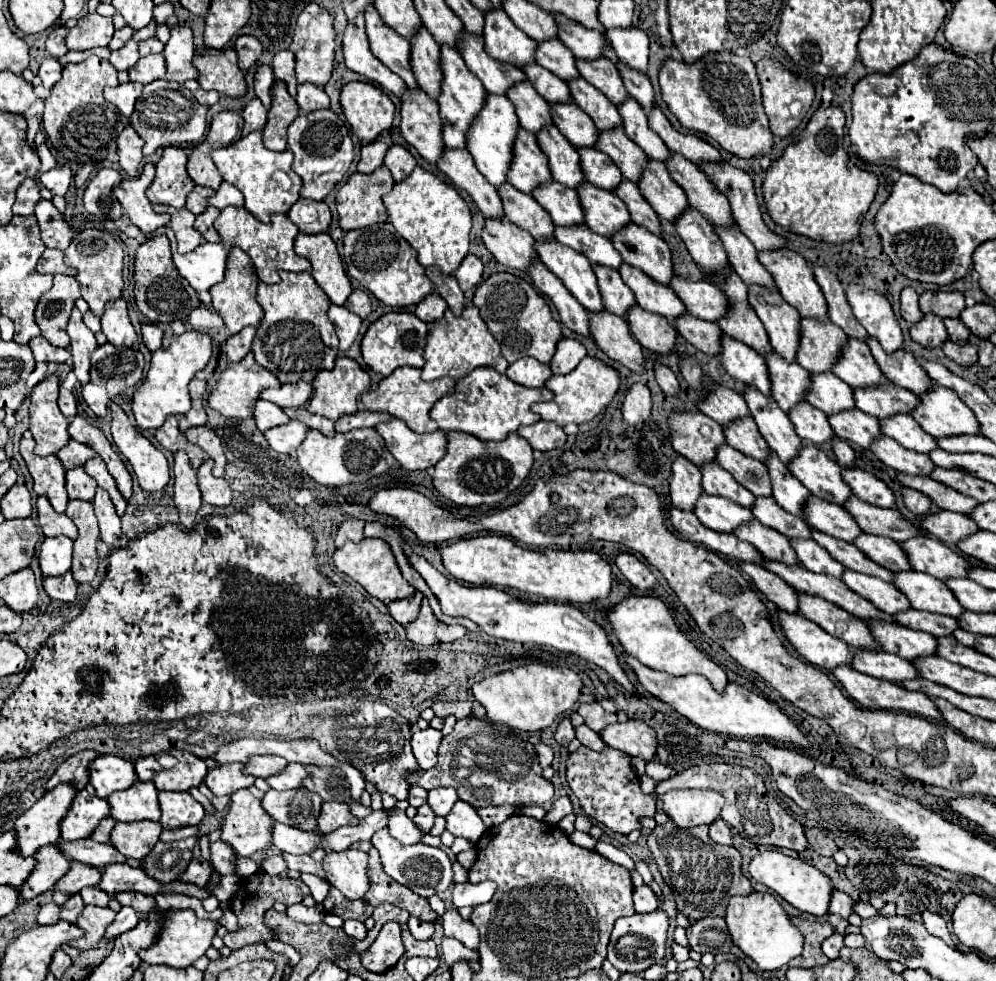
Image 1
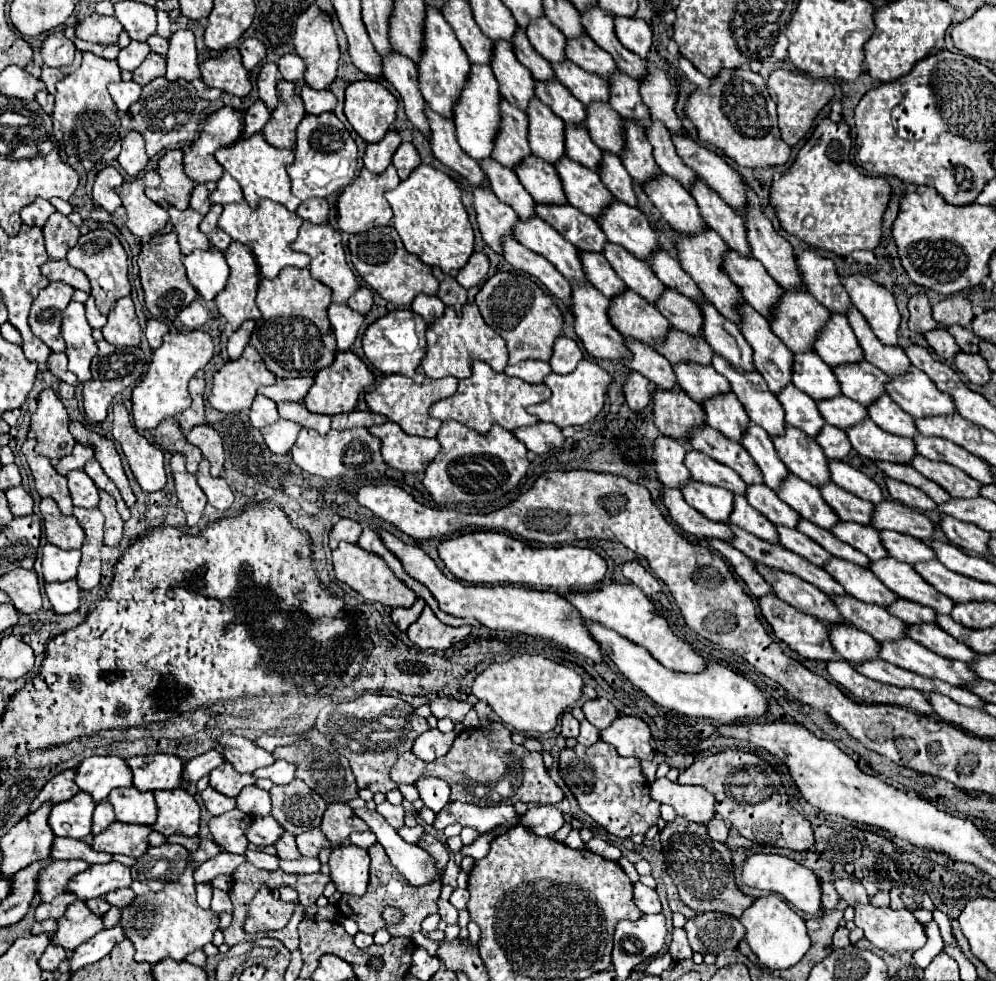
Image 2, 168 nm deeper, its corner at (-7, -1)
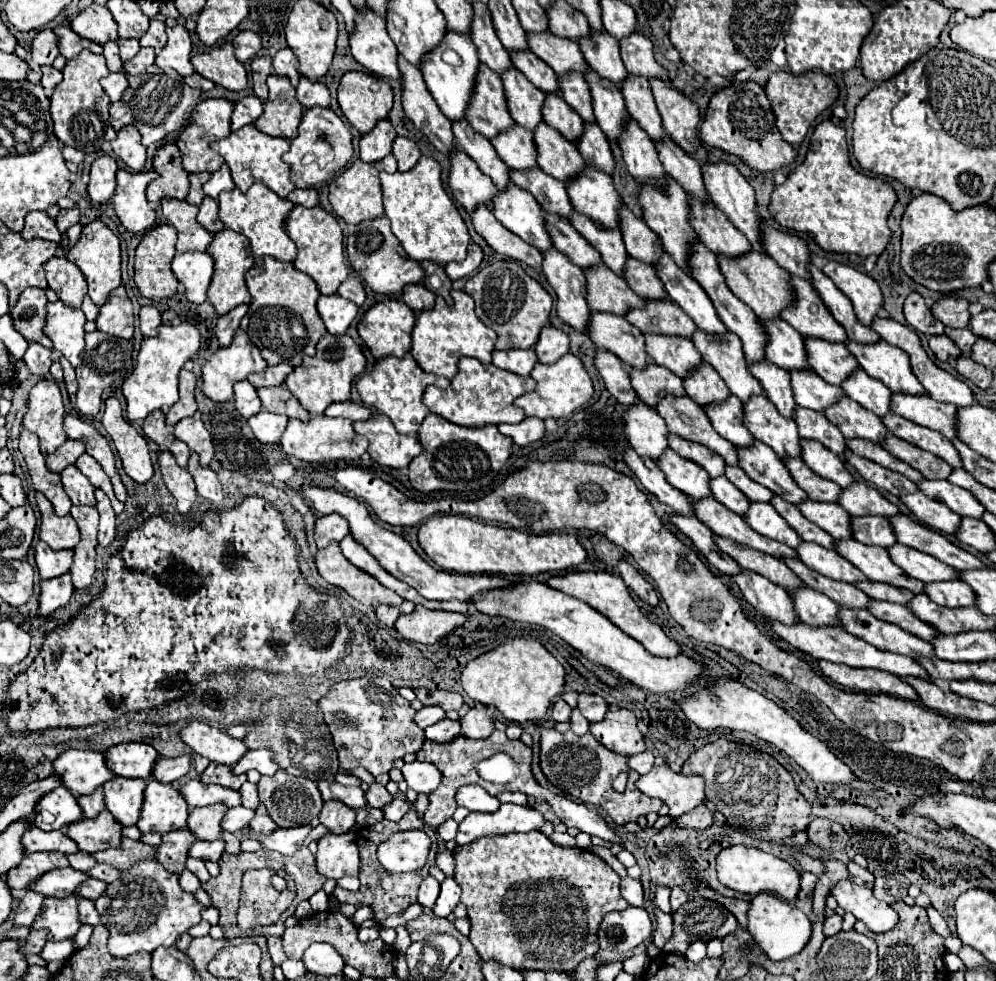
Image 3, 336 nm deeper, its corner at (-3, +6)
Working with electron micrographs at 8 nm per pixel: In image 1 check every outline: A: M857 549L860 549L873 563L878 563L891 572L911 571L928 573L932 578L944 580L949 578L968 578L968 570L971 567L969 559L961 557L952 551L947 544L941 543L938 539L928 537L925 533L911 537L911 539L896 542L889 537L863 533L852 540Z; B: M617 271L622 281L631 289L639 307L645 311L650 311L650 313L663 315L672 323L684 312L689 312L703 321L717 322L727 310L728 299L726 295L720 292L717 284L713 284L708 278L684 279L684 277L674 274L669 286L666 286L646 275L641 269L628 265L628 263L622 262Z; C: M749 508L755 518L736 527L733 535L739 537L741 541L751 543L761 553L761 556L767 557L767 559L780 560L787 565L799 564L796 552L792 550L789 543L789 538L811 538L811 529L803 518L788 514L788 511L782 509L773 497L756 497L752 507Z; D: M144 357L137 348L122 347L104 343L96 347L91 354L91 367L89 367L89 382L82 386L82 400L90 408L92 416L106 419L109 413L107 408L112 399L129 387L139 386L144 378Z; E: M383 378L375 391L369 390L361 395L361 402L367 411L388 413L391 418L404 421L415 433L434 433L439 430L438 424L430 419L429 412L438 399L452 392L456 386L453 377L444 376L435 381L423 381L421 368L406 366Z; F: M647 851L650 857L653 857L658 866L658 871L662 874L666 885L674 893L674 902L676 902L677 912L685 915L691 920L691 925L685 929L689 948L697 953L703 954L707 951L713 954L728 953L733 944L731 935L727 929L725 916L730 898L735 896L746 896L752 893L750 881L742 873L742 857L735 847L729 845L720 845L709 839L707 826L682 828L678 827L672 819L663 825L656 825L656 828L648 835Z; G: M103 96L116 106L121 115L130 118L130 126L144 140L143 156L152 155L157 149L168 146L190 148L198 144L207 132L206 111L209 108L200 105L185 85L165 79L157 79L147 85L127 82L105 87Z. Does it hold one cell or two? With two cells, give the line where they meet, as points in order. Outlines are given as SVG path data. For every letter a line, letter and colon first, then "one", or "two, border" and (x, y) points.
A: two, border (899, 542), (899, 546), (907, 557), (911, 569)
B: two, border (669, 286), (685, 306), (686, 311)
C: two, border (754, 518), (757, 518), (763, 524), (774, 528), (788, 538)
D: one
E: one
F: two, border (724, 918), (721, 916), (704, 916), (692, 921)
G: two, border (143, 85), (140, 95), (135, 100), (130, 117)

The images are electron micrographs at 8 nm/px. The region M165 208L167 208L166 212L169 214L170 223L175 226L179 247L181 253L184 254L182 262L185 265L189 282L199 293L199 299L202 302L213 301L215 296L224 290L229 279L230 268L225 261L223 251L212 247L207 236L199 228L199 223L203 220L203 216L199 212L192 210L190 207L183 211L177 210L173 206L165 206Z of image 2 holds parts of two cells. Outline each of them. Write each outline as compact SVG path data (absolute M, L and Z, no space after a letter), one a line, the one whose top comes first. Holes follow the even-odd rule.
M165 206L169 214L170 223L175 226L181 253L189 255L195 250L209 250L211 243L199 228L203 216L190 207L183 211L173 206Z
M215 247L209 250L195 250L189 255L184 255L182 262L187 278L199 293L202 302L213 301L227 285L230 268L223 251Z

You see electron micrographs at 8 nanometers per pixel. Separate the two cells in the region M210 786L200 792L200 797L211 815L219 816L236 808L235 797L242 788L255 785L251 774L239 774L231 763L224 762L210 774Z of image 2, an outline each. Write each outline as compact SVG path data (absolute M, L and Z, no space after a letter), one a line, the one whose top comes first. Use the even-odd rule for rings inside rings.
M227 762L220 764L219 768L212 770L208 776L211 788L229 798L236 797L242 788L256 783L256 779L251 774L239 774L235 768L232 768L232 764Z
M211 785L200 792L200 797L211 815L219 816L236 808L235 797L229 798L211 788Z

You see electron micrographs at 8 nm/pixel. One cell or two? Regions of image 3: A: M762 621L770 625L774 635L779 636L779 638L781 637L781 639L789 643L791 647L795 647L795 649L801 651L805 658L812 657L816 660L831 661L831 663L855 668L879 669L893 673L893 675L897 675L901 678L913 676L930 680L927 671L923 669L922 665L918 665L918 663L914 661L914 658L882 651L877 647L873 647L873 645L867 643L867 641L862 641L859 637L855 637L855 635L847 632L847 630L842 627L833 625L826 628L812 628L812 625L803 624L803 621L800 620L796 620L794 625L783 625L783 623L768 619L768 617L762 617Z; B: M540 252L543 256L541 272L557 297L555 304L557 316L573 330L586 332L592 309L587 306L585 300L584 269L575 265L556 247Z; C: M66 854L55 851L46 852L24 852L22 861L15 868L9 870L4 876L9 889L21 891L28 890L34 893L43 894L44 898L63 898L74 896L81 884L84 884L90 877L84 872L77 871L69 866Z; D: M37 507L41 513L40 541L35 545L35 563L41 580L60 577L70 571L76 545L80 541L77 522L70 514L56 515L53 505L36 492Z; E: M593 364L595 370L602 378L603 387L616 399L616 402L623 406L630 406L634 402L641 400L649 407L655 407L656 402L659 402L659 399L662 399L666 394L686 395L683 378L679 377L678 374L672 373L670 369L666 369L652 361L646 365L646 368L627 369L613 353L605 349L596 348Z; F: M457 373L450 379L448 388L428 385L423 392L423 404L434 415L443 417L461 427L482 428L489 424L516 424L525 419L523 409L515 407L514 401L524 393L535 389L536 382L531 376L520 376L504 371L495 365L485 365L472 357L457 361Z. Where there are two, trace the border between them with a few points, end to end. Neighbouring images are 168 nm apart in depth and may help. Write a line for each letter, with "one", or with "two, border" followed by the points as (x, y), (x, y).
A: one
B: one
C: two, border (68, 866), (52, 868), (44, 872), (28, 889)
D: two, border (40, 540), (55, 550), (71, 550)
E: two, border (628, 369), (630, 384), (638, 399)
F: one

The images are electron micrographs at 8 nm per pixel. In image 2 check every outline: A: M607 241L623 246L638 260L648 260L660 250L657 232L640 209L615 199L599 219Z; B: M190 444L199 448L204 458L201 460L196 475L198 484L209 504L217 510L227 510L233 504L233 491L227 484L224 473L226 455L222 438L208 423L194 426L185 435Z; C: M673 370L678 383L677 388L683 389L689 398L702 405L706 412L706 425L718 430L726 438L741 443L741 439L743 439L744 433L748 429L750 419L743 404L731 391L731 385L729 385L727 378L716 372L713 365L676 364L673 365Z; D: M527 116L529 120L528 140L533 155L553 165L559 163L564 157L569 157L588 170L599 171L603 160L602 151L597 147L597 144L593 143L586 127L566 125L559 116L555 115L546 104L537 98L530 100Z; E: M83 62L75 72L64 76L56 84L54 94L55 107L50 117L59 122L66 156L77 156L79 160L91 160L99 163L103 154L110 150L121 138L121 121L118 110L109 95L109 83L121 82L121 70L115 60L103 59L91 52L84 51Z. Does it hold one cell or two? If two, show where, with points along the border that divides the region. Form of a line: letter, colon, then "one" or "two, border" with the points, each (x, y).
A: one
B: two, border (204, 456), (209, 464), (209, 473), (214, 477), (222, 476)
C: two, border (731, 391), (712, 397), (702, 405)
D: two, border (566, 125), (564, 127), (566, 156)
E: one

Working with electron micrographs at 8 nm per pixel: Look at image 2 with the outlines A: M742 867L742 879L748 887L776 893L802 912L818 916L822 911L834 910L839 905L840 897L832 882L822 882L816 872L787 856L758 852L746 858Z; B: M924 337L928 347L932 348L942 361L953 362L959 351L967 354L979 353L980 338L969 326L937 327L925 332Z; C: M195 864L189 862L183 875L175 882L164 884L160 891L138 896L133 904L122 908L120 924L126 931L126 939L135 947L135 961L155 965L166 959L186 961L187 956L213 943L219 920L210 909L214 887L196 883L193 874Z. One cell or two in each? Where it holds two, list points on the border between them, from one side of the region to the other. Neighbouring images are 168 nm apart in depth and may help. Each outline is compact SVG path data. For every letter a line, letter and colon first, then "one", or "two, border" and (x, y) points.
A: two, border (822, 882), (820, 886), (822, 910)
B: two, border (946, 327), (945, 329), (955, 340), (960, 350)
C: two, border (196, 883), (196, 902), (201, 907), (209, 909)

